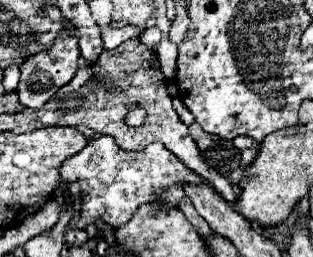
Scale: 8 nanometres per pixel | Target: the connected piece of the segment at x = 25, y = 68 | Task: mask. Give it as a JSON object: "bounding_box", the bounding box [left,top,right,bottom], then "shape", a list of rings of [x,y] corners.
{"bounding_box":[17,34,80,108],"shape":[[[61,34],[49,52],[41,52],[41,54],[25,60],[19,66],[21,68],[21,80],[17,86],[19,102],[27,108],[41,108],[57,92],[57,88],[65,86],[77,74],[80,57],[79,40],[75,36]]]}

